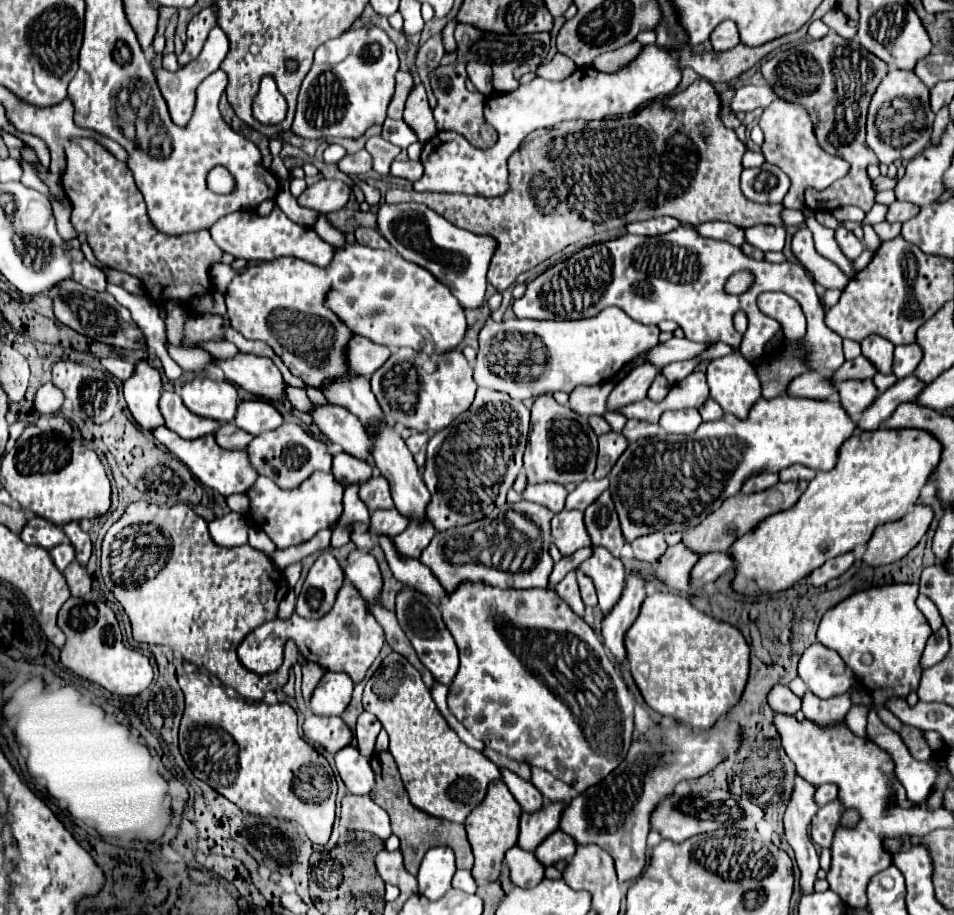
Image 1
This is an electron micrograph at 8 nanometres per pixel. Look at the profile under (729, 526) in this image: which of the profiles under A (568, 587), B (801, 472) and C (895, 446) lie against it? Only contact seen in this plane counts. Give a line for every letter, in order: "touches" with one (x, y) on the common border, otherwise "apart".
A: apart
B: touches (794, 480)
C: touches (769, 516)

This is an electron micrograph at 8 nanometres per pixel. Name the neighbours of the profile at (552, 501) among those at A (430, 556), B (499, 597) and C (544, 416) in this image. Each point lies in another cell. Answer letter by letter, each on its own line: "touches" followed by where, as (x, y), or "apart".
A: touches (546, 508)
B: apart
C: touches (546, 481)

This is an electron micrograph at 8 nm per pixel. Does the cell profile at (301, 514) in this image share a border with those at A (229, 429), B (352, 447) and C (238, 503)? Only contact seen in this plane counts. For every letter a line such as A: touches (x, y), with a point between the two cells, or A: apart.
A: apart
B: apart
C: touches (248, 503)

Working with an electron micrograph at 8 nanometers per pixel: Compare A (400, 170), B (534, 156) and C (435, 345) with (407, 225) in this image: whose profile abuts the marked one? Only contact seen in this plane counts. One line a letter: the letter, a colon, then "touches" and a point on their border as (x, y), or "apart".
A: apart
B: touches (455, 226)
C: touches (431, 274)

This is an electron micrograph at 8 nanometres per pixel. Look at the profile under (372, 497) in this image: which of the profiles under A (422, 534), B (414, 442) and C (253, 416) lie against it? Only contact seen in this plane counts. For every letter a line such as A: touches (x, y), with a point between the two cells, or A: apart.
A: apart
B: apart
C: apart

